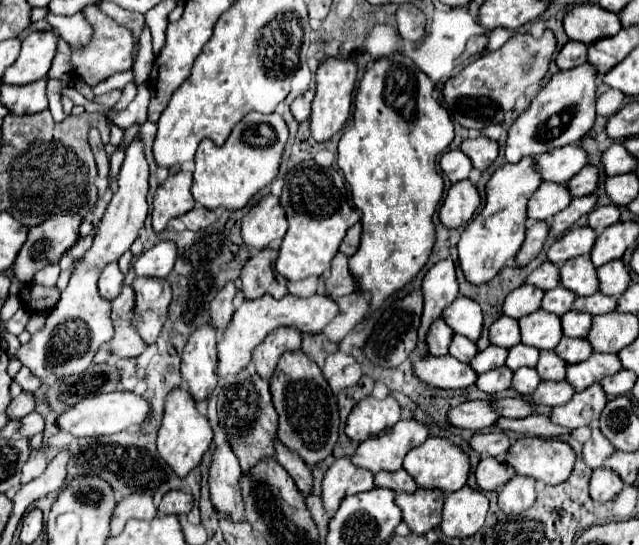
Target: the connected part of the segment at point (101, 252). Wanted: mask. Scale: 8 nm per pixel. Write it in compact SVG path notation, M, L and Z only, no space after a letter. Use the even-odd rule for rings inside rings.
M134 139L126 151L126 159L118 175L118 189L112 195L112 201L108 203L106 213L98 223L92 247L76 263L68 287L64 289L60 301L56 303L56 309L48 313L46 327L34 333L30 343L20 345L16 353L22 365L28 367L38 379L48 379L50 375L68 377L82 373L92 363L92 357L96 355L98 347L112 339L114 327L110 319L110 303L104 301L104 297L100 297L96 281L108 263L118 261L120 255L130 249L140 229L144 227L144 219L148 213L146 193L148 193L148 163L144 159L142 141Z

